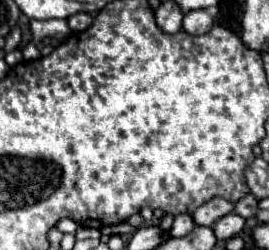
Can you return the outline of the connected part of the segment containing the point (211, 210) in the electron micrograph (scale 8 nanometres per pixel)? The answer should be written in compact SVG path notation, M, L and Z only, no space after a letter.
M212 198L210 202L202 204L196 212L192 212L192 218L198 226L212 226L222 216L230 214L234 210L234 204L224 198Z

